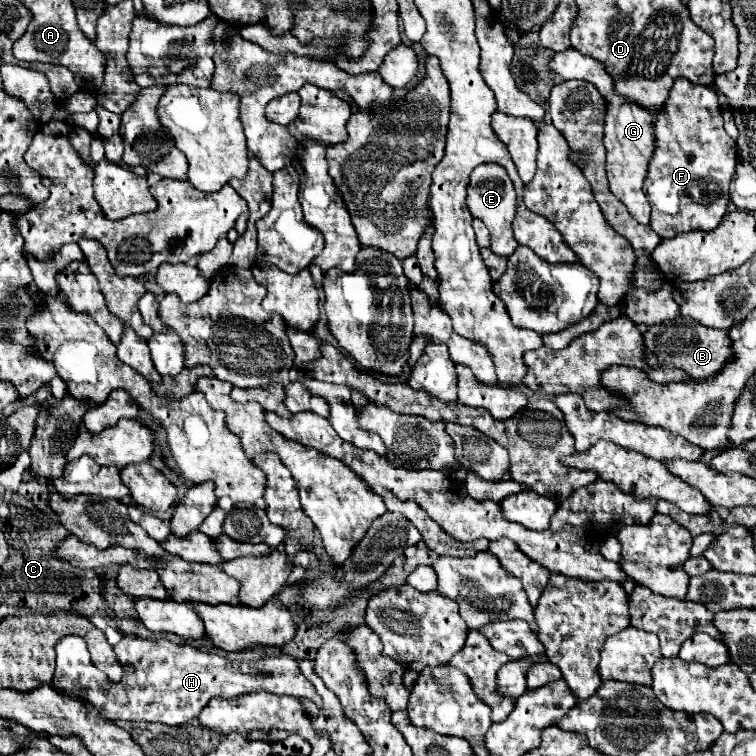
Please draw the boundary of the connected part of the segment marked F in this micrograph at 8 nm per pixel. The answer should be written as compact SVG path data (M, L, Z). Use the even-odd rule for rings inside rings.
M676 78L662 112L656 116L656 150L644 182L644 192L652 206L652 230L660 238L674 238L676 234L690 230L714 230L730 204L728 186L736 172L736 162L736 146L722 126L716 90L692 84L686 78Z

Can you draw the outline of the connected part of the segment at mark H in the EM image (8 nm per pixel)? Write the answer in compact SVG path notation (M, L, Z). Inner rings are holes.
M64 636L58 646L56 646L56 674L54 674L54 686L58 690L68 690L68 692L78 692L82 688L88 690L88 702L100 710L102 718L108 722L124 720L124 722L162 722L166 726L182 726L194 718L200 716L202 708L208 704L210 698L222 696L222 698L236 698L240 694L250 694L254 690L266 690L276 696L294 696L300 700L310 700L316 702L316 706L322 704L322 698L316 694L314 686L308 682L308 678L300 672L300 666L296 658L292 656L278 656L278 658L262 658L258 662L230 662L218 654L202 652L190 644L174 644L170 640L164 642L154 642L154 640L144 640L138 636L124 636L120 644L114 646L114 652L118 656L118 662L124 666L132 666L132 672L128 676L124 674L122 682L110 684L108 678L104 676L102 670L98 670L90 660L88 646L84 638L80 636ZM78 656L84 658L84 664L78 664Z

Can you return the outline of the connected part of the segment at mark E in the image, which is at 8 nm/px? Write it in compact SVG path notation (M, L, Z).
M482 164L474 170L468 184L468 196L466 206L474 218L480 218L486 228L490 230L490 250L498 256L510 256L518 242L512 234L512 220L514 220L514 208L516 208L516 192L512 188L512 180L508 178L506 170L496 164Z

